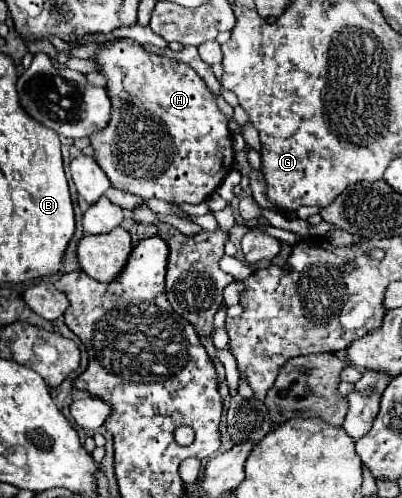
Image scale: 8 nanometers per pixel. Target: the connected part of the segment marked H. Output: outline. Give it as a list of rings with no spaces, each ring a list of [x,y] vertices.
[[[118,38],[118,40],[110,40],[106,42],[96,54],[94,54],[94,62],[98,66],[98,72],[106,76],[108,84],[106,84],[106,92],[108,92],[108,98],[112,102],[112,114],[110,114],[110,122],[104,130],[96,132],[90,136],[90,142],[92,142],[92,148],[94,148],[94,160],[98,162],[98,166],[106,172],[106,176],[110,178],[112,186],[114,188],[120,188],[124,192],[130,192],[130,194],[136,194],[140,198],[160,198],[160,200],[166,200],[166,202],[190,202],[190,204],[200,204],[204,200],[210,198],[210,194],[220,186],[220,182],[226,178],[226,174],[232,170],[232,164],[234,164],[234,148],[232,148],[232,134],[228,130],[228,118],[224,116],[224,112],[216,106],[216,100],[214,100],[214,94],[208,90],[208,86],[204,84],[204,80],[184,62],[176,62],[176,60],[170,60],[166,56],[160,56],[160,54],[152,54],[152,52],[146,52],[138,42],[134,42],[132,38]]]

